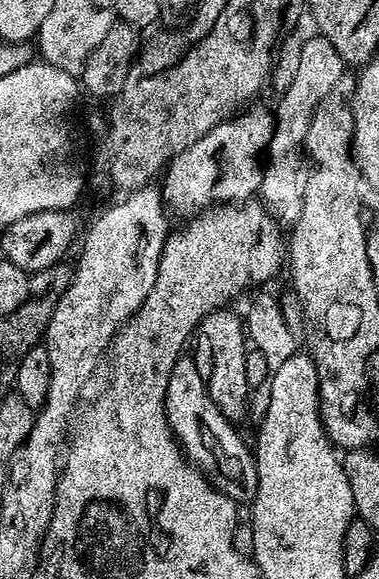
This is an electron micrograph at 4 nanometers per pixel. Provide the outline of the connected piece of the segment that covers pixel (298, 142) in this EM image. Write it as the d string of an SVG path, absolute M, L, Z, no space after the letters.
M312 35L309 41L302 42L300 54L294 57L294 72L283 86L285 89L280 102L274 105L276 126L266 150L266 160L262 165L264 174L258 190L259 200L281 223L295 223L298 215L302 215L304 188L308 182L304 156L306 131L310 131L314 107L322 103L322 98L334 87L334 83L338 83L344 72L346 66L338 51L334 51L327 39L319 35Z

